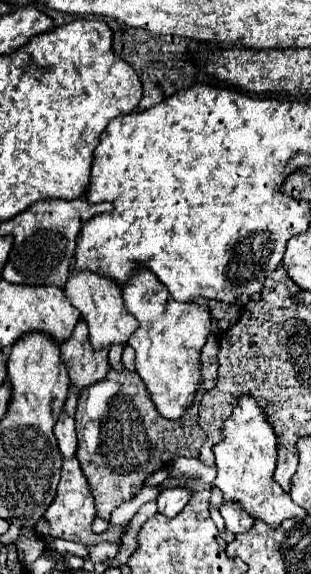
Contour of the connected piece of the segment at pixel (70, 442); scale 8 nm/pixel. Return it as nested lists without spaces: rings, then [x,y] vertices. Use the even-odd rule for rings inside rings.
[[[65,411],[59,417],[57,425],[55,425],[55,437],[59,441],[59,451],[65,459],[75,457],[77,451],[77,435],[75,435],[75,419],[69,417]]]

